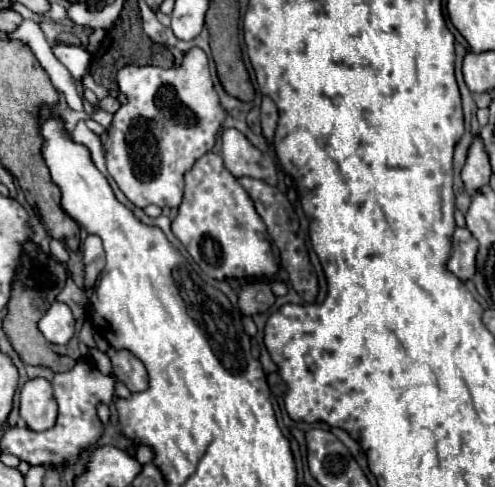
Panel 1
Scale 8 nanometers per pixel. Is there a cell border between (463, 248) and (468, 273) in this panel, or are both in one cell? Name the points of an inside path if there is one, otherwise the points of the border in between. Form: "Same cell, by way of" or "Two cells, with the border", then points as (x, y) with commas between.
Same cell, by way of (466, 260)

